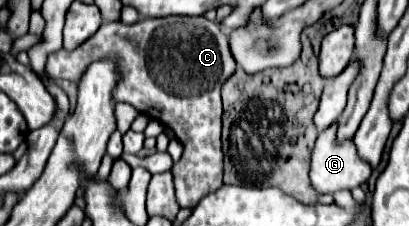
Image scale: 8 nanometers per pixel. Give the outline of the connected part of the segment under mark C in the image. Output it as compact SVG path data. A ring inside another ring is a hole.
M200 17L144 19L134 25L104 23L96 35L74 51L60 49L48 57L46 71L52 79L78 83L94 59L112 59L120 71L116 101L130 103L140 113L170 127L184 147L184 155L172 167L176 197L180 207L196 207L200 199L222 187L222 99L220 87L228 75L236 73L228 37L216 21Z

